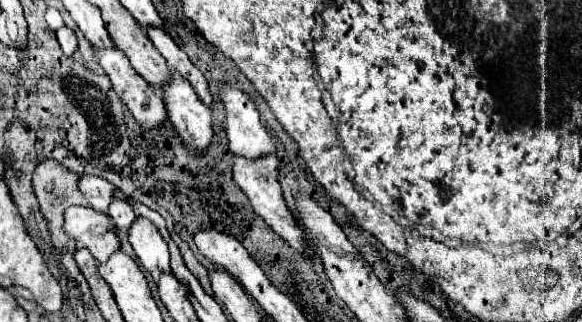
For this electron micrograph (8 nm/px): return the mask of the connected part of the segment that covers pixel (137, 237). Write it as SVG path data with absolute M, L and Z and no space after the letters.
M135 217L135 221L129 227L129 243L133 245L143 267L153 277L161 273L171 273L167 243L163 241L157 227L149 219Z

